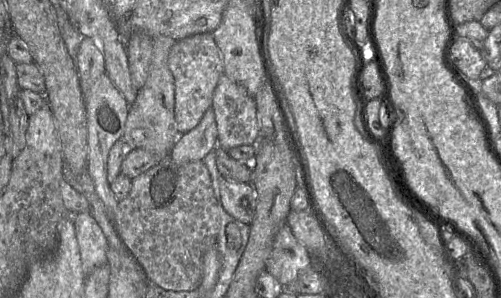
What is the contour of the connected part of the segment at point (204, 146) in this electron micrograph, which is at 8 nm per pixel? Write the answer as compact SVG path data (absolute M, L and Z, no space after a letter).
M210 106L194 129L178 136L169 156L176 163L202 161L209 152L219 146L217 134L215 113Z

